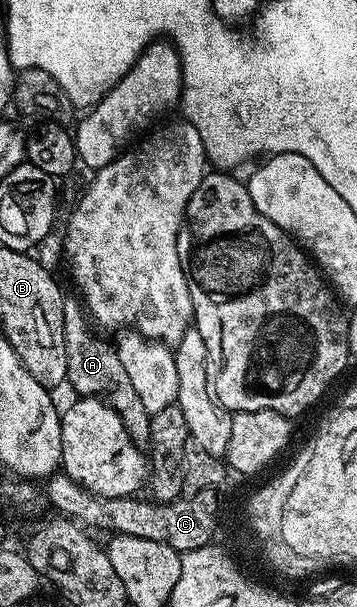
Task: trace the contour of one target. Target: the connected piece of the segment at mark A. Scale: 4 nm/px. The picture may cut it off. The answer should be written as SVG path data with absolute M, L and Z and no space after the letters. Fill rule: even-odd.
M66 296L63 307L63 343L67 351L65 379L68 388L73 388L74 394L83 397L99 397L105 400L119 415L119 419L123 419L133 441L148 442L151 415L147 407L143 407L123 362L119 360L116 344L112 340L104 341L100 337L102 334L95 328L84 304L76 296L72 296Z

